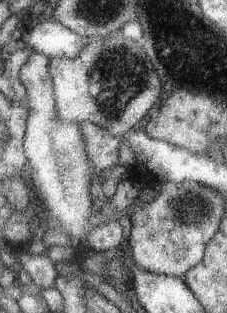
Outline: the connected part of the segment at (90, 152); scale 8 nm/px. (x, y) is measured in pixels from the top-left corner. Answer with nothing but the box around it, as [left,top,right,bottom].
[81,121,122,174]

